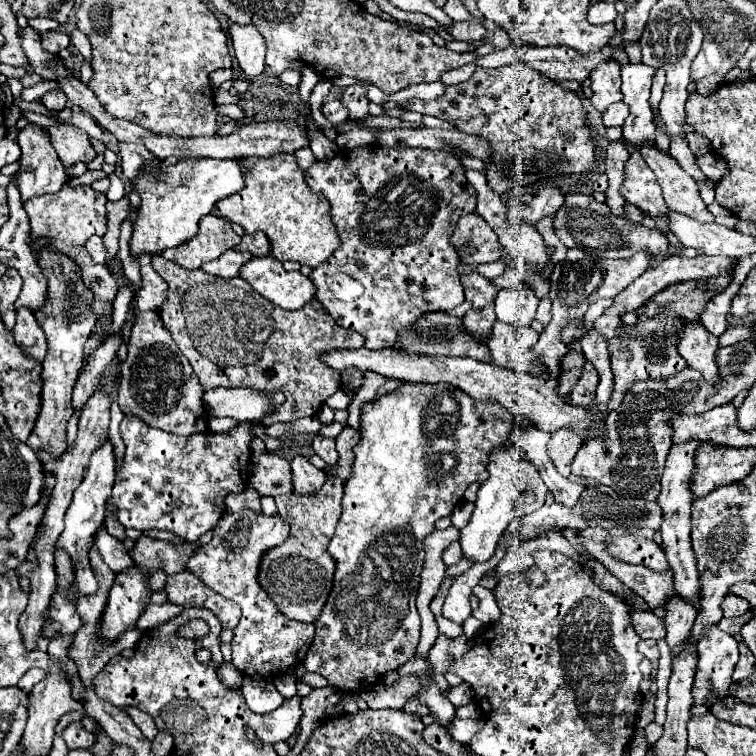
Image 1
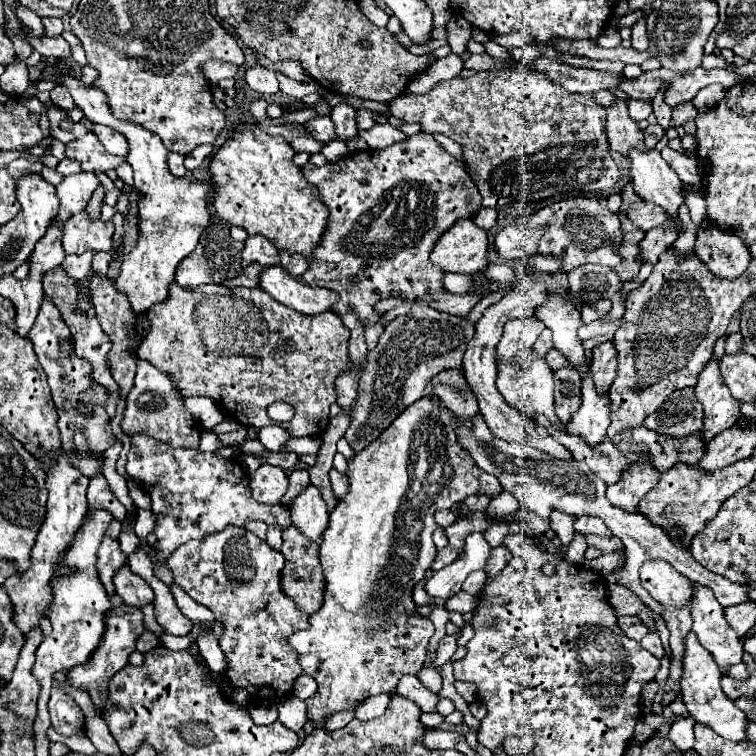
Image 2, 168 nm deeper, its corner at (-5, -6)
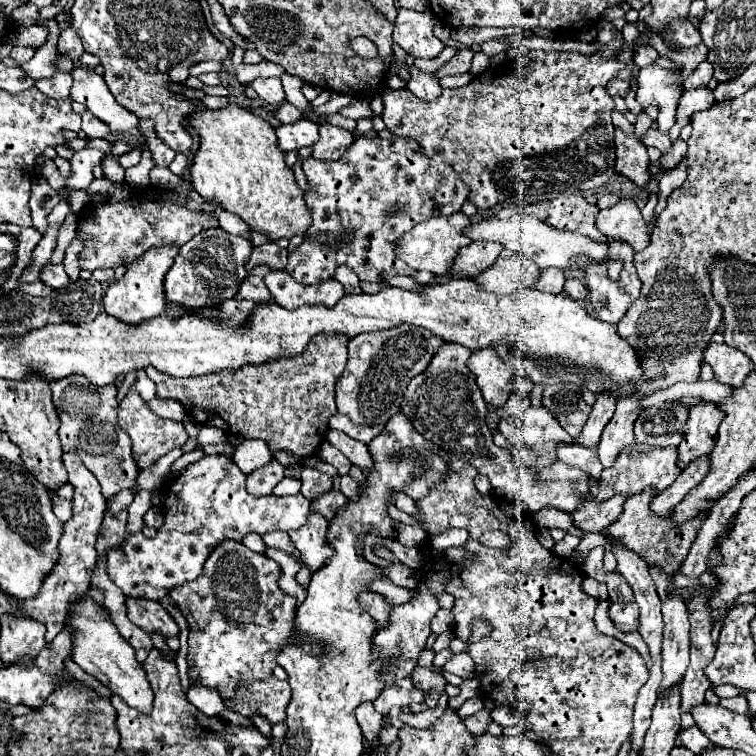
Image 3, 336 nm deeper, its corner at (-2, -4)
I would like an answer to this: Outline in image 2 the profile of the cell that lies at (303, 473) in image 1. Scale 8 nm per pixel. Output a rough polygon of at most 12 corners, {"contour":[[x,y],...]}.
{"contour":[[312,484],[292,502],[292,524],[320,544],[330,512]]}

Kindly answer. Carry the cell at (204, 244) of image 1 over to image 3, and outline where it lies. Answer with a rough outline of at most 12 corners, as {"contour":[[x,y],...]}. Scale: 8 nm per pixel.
{"contour":[[207,228],[181,246],[167,302],[219,306],[245,280],[251,242]]}

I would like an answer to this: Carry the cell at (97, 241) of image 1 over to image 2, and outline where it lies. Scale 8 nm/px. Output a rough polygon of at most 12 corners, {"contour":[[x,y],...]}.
{"contour":[[92,250],[70,254],[60,264],[70,278],[80,280],[92,272]]}

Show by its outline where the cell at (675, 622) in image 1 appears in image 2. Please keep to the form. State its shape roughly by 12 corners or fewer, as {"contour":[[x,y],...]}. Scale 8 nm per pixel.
{"contour":[[696,634],[686,638],[682,702],[726,740],[746,742],[748,718],[720,688]]}

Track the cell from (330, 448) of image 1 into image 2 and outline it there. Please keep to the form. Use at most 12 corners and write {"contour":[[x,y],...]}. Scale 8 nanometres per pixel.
{"contour":[[330,470],[336,500],[342,500],[348,490],[348,476]]}

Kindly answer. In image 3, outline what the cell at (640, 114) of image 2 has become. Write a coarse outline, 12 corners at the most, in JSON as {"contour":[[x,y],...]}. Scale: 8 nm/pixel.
{"contour":[[659,66],[639,72],[637,102],[657,106],[658,128],[675,124],[679,72]]}

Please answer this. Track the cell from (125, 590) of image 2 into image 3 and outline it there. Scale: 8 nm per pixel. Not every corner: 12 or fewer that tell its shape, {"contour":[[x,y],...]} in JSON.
{"contour":[[127,598],[127,618],[147,632],[177,636],[155,600]]}

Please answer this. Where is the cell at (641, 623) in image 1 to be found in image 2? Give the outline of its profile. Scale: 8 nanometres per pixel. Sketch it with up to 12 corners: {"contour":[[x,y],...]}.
{"contour":[[618,616],[622,632],[640,642],[648,628],[636,616]]}

